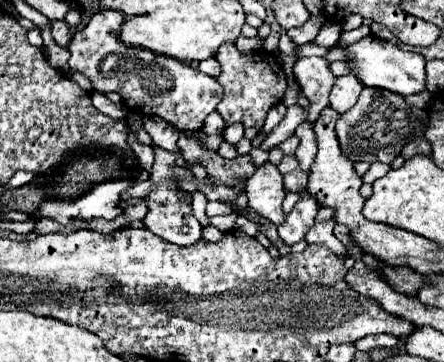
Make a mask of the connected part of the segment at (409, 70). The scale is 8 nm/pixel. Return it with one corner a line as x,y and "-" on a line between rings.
367,36
351,46
347,46
351,50
347,62
351,64
351,68
355,70
355,76
365,84
365,86
375,86
375,88
385,88
391,90
395,94
401,96
409,96
409,94
419,94
425,90
425,60
421,54
417,52
407,52
401,50
389,42
377,40
375,36

